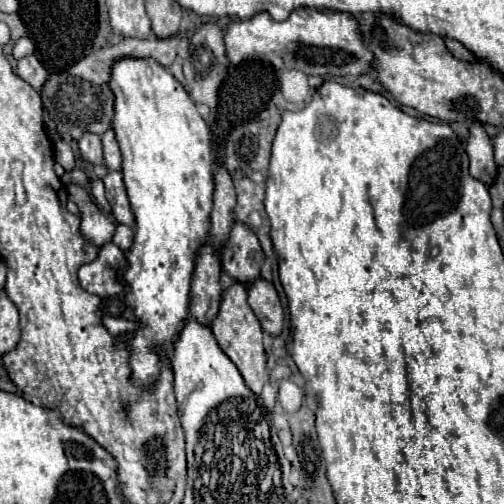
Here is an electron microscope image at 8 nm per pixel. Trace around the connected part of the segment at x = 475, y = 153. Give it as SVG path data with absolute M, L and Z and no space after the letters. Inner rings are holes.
M474 122L470 126L464 146L470 156L470 174L488 186L488 182L492 182L492 178L496 176L496 162L492 152L492 138L486 134L480 122Z

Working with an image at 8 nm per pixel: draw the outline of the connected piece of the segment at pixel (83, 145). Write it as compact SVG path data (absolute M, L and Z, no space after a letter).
M84 132L82 138L78 140L78 146L80 146L80 154L82 154L84 160L88 160L92 164L104 164L102 142L100 142L100 136L98 134Z

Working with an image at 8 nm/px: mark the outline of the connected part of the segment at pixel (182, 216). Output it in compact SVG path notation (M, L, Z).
M154 58L116 60L110 90L114 94L112 128L122 150L124 184L136 218L134 244L126 254L130 264L120 272L126 280L126 304L136 310L142 324L130 340L130 366L134 382L150 386L160 368L160 356L152 350L174 342L184 326L194 254L210 230L212 136L188 92Z

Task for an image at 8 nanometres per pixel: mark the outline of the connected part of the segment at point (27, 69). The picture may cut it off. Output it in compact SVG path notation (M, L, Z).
M24 56L18 60L18 66L16 66L16 74L26 80L38 94L42 92L42 86L44 82L48 80L48 72L44 70L44 66L34 58L34 56Z

